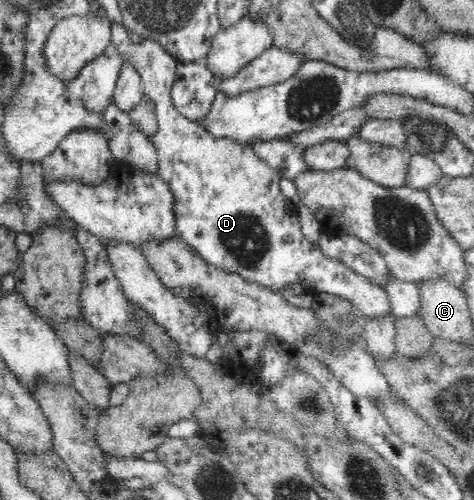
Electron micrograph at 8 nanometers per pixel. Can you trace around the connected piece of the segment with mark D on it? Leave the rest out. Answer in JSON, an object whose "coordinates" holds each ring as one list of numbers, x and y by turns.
{"coordinates":[[113,22,112,24,111,41,116,46,116,49,120,52,123,59,125,59,125,61,129,61,131,66,140,74,141,84,145,96,149,97,155,105,158,131,154,137,151,137,151,141,156,147,158,155,158,170,156,173,158,173,164,182,168,184,168,187,170,187,170,190,172,190,172,194,174,194,174,202,176,203,174,203,173,214,176,216,176,237,179,237,179,239,181,239,185,245,191,247,194,254,198,254,198,256,200,256,204,262,210,264,210,266,214,266,220,270,238,275,240,278,244,278,246,281,252,281,274,290,278,290,286,287,287,285,295,283,306,284,306,287,312,287,312,291,314,291,314,293,329,293,348,300,350,303,357,306,358,311,360,311,360,313,362,313,367,320,374,319,374,317,386,317,386,315,390,313,391,307,388,299,388,293,386,293,384,288,380,287,379,285,374,285,365,277,357,275,354,273,354,271,352,271,352,269,346,267,346,265,342,264,340,261,326,258,326,256,322,254,318,242,312,243,304,237,301,230,301,223,298,213,294,215,294,213,292,213,292,210,294,209,290,209,290,211,288,211,288,205,286,205,286,203,282,203,282,205,278,203,278,193,281,193,279,187,281,176,278,174,278,171,274,170,272,167,269,167,263,160,260,160,256,156,256,153,252,150,250,144,238,143,232,139,215,137,214,135,206,132,200,123,193,122,192,120,179,114,179,111,173,106,171,95,169,94,172,84,174,83,175,69,176,64,178,63,177,59,174,59,174,57,172,57,157,41,151,40,150,38,146,38,140,43,132,42,125,28,116,22]]}

